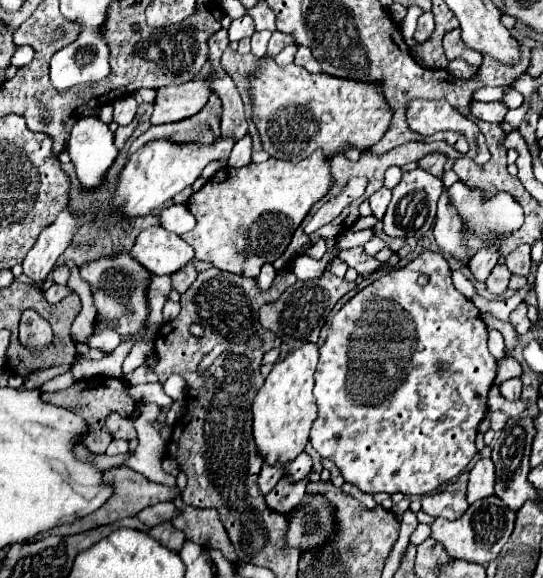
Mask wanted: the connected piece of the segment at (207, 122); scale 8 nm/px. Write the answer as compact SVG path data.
M210 94L206 106L180 122L172 124L162 124L162 126L150 126L142 136L138 136L132 146L128 156L132 152L140 150L140 146L152 142L152 140L168 140L176 144L214 144L220 138L220 116L222 116L222 104L216 94Z

